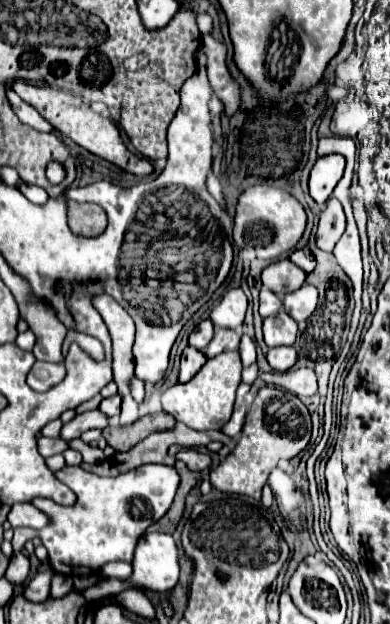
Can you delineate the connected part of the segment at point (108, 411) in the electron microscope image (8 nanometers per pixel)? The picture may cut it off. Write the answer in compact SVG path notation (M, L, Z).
M112 396L112 398L106 398L106 400L102 400L102 404L98 406L98 410L102 412L102 414L106 414L108 418L116 418L118 414L120 414L120 396Z

